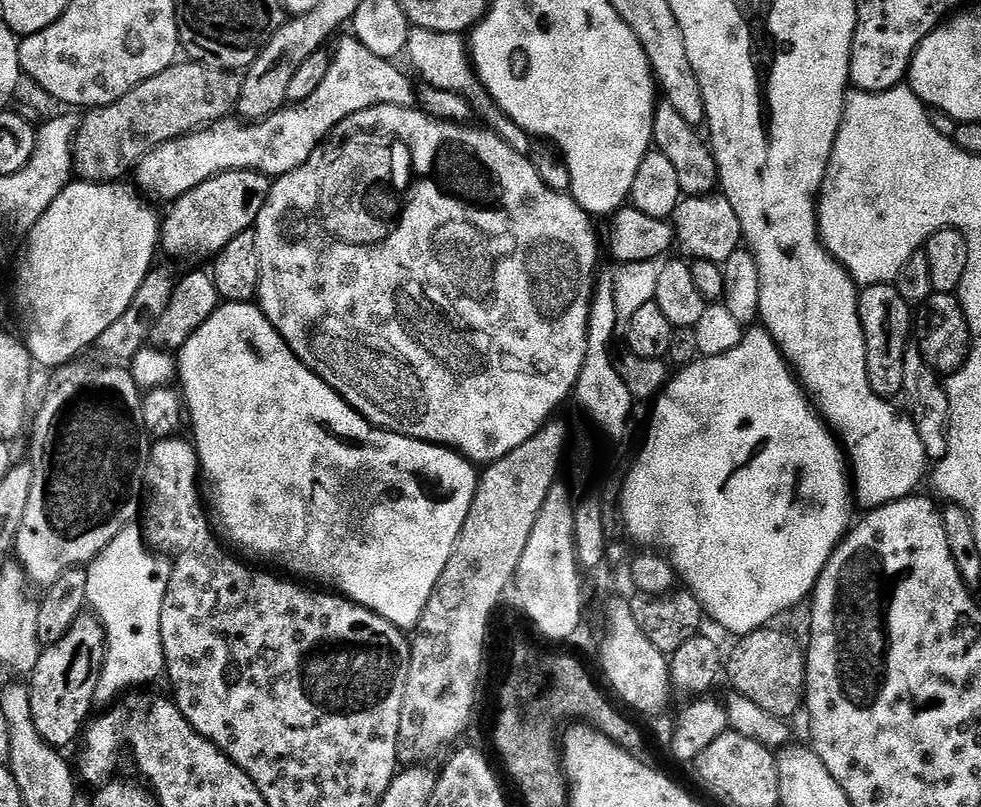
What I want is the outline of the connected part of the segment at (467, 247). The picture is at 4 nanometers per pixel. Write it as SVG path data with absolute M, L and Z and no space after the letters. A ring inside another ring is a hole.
M419 107L399 108L392 112L396 120L404 120L404 138L415 153L416 169L430 174L421 184L416 184L412 204L400 232L384 232L376 240L352 242L334 232L254 232L254 251L260 266L258 307L268 319L269 325L284 339L288 349L300 359L300 363L329 384L359 416L363 416L375 428L386 432L400 432L427 444L440 444L451 448L461 456L484 466L501 460L507 452L522 446L535 432L549 423L555 408L564 402L561 396L571 392L568 386L577 387L576 369L581 369L581 356L586 354L586 340L581 338L579 347L563 341L563 324L566 312L578 297L576 287L588 280L587 272L596 264L596 236L592 233L593 221L581 211L579 205L567 195L552 191L544 184L537 165L524 156L515 156L508 144L475 132L471 126L456 126L430 117ZM462 162L470 168L436 168L436 164Z

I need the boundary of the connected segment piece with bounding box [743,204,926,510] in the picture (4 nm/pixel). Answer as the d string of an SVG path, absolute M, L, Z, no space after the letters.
M788 204L788 208L784 208L784 220L776 220L776 232L748 232L743 235L748 250L756 259L758 274L760 275L760 314L758 320L764 331L767 332L768 335L771 336L772 341L776 343L776 347L780 349L780 355L784 357L789 369L791 369L797 381L802 385L803 391L810 397L815 411L823 417L827 427L831 429L831 431L833 428L833 430L840 435L838 440L846 453L847 459L850 461L850 472L854 477L855 499L857 496L857 498L865 504L863 507L871 510L880 508L883 504L889 504L895 500L902 500L906 496L913 495L913 493L919 489L916 487L919 486L920 479L924 476L924 460L926 461L926 453L924 451L924 443L918 434L915 423L896 424L896 412L888 405L891 403L889 403L885 397L876 395L876 393L872 391L872 387L868 385L868 370L864 353L866 348L864 343L864 330L859 319L853 318L858 312L857 289L854 287L853 281L850 279L848 273L845 272L839 264L835 263L832 257L829 256L818 243L816 231L816 216L808 216L808 204Z

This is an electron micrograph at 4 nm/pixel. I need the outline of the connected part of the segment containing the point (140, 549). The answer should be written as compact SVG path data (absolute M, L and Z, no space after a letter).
M114 536L86 568L86 604L101 622L106 654L96 682L97 703L112 699L116 692L123 693L161 677L165 671L161 608L168 580L165 575L158 576L158 562L152 550L141 544Z

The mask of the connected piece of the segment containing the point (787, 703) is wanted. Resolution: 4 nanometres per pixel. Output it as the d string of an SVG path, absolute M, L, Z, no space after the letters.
M765 626L747 633L743 637L744 644L740 644L732 652L732 657L726 660L726 676L733 684L735 691L750 702L754 702L762 711L779 718L791 718L796 712L796 707L802 704L802 689L805 687L805 657L801 649L796 649L796 644L784 632L779 632L776 626Z

